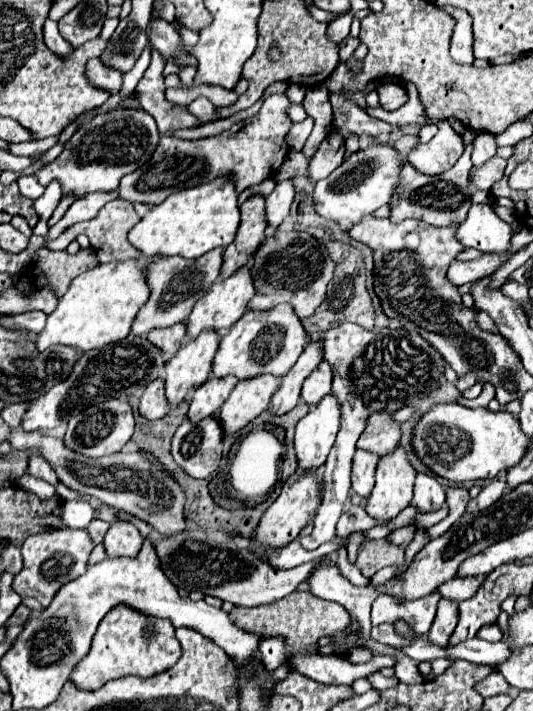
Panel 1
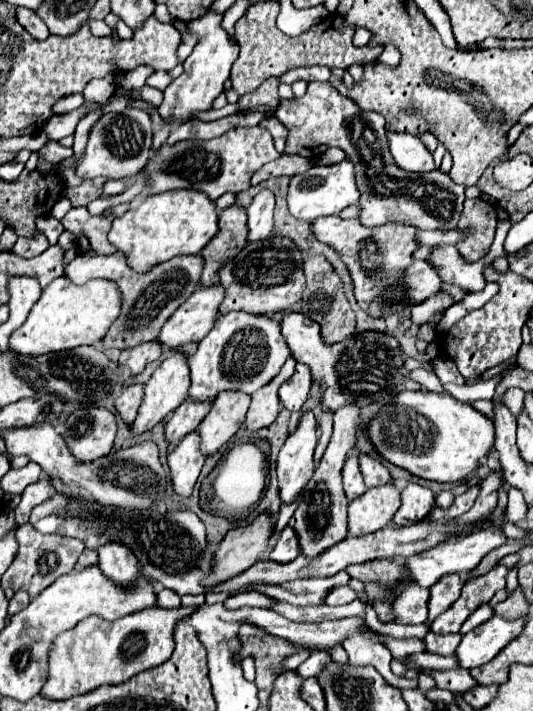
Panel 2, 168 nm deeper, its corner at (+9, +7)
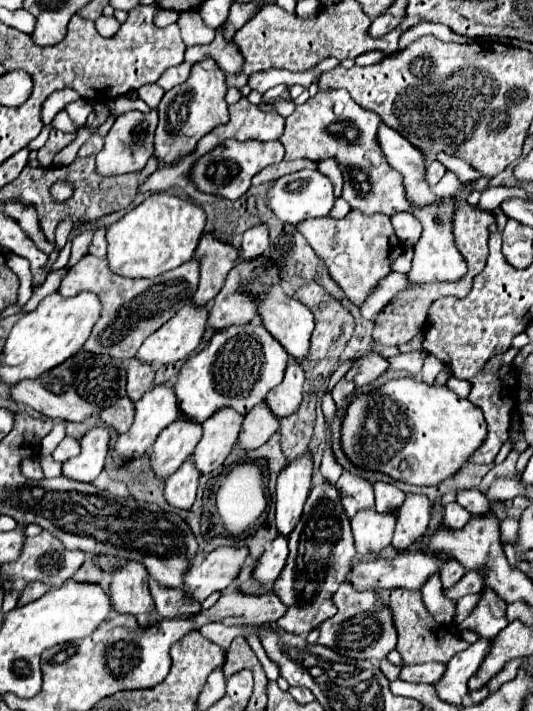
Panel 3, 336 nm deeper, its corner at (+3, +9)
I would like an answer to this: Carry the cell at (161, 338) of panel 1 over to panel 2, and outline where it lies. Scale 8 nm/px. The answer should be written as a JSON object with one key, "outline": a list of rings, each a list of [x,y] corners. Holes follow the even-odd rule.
{"outline":[[[146,341],[146,343],[140,343],[136,347],[128,347],[120,353],[120,361],[122,365],[128,365],[132,369],[132,373],[140,373],[146,363],[158,359],[162,353],[162,345],[158,341]]]}

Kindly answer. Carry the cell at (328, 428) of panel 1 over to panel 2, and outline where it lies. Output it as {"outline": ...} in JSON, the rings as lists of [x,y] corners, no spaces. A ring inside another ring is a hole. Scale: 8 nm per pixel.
{"outline":[[[306,411],[298,427],[286,437],[278,453],[276,471],[280,481],[280,499],[284,503],[294,501],[314,473],[312,455],[318,443],[316,429],[318,429],[318,423],[314,413]]]}

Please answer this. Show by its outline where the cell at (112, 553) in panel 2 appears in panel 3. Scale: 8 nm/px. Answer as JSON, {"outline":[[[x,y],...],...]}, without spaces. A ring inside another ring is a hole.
{"outline":[[[126,561],[112,573],[110,601],[118,613],[134,615],[138,627],[154,625],[154,601],[148,589],[148,573],[140,563]]]}

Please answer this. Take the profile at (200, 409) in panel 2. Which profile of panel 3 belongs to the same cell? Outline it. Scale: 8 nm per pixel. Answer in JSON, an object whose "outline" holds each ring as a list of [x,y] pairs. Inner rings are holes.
{"outline":[[[178,419],[166,427],[150,451],[150,467],[162,481],[170,477],[192,455],[202,437],[202,427],[186,419]]]}

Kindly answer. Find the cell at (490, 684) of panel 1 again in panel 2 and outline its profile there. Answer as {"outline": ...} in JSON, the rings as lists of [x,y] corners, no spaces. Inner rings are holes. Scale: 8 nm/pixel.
{"outline":[[[424,669],[424,673],[432,673],[436,677],[436,685],[440,689],[448,689],[448,691],[454,691],[458,695],[464,695],[466,691],[470,691],[478,685],[472,679],[470,671],[466,671],[466,669],[450,669],[450,671],[428,671],[428,669]]]}

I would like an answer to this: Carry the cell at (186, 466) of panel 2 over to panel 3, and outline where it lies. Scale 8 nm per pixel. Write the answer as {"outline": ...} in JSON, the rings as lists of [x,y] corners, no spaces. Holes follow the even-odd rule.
{"outline":[[[188,459],[170,479],[164,483],[164,499],[176,509],[190,509],[196,499],[198,471],[194,471],[192,459]]]}

